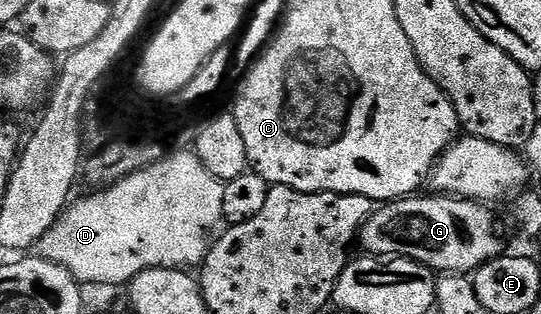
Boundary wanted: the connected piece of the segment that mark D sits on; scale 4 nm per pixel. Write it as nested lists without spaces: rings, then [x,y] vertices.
[[[189,148],[179,150],[91,194],[95,196],[74,199],[40,240],[40,255],[53,264],[63,265],[81,284],[125,286],[148,268],[182,269],[200,265],[208,252],[207,230],[222,219],[225,185],[203,166],[196,151]]]

